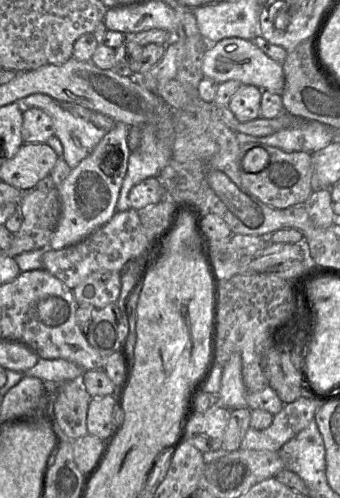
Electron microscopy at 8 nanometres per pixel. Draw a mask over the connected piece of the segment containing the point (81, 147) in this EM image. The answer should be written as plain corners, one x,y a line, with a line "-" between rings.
45,94
29,95
19,103
24,109
38,108
50,116
54,136
60,140
64,149
63,159
71,169
77,167
110,131
96,127
90,120
74,116

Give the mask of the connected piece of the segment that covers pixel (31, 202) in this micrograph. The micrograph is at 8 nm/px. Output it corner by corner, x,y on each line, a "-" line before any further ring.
56,187
47,192
37,189
22,192
19,209
23,222
14,234
11,247
2,251
13,258
26,251
50,248
50,239
61,214
61,199

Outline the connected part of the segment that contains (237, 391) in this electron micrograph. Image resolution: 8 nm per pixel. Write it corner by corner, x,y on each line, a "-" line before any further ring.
234,352
222,368
221,386
218,392
220,404
230,410
246,408
247,388
242,379
242,360

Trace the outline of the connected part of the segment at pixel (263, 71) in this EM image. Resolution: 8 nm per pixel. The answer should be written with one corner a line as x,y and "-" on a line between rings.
225,38
208,45
203,56
202,73
217,83
237,80
242,85
251,85
281,95
284,87
282,64
268,57
252,41
241,38

